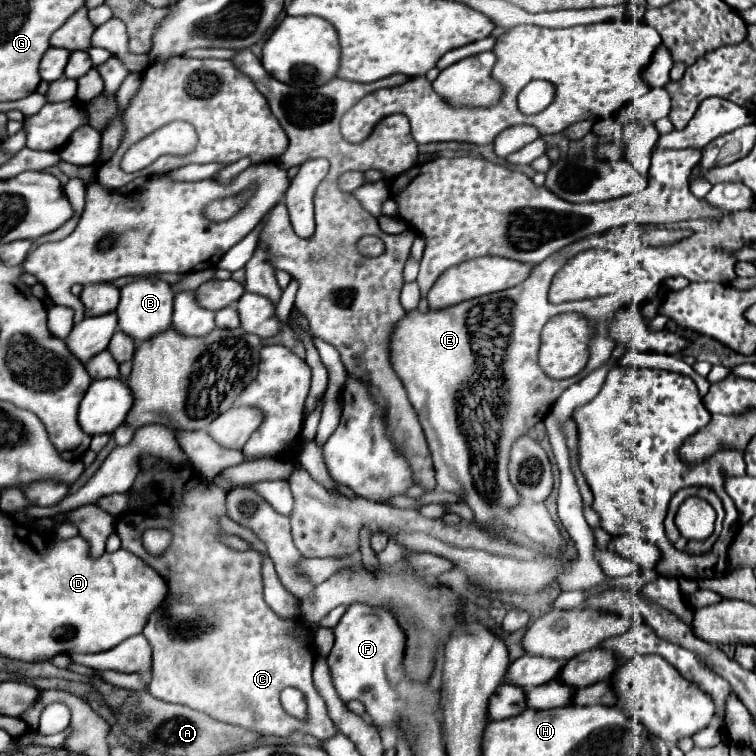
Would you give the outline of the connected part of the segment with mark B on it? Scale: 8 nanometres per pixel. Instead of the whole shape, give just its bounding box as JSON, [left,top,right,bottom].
[116,276,174,342]

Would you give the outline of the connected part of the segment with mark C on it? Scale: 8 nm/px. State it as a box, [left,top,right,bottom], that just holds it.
[116,484,338,740]

